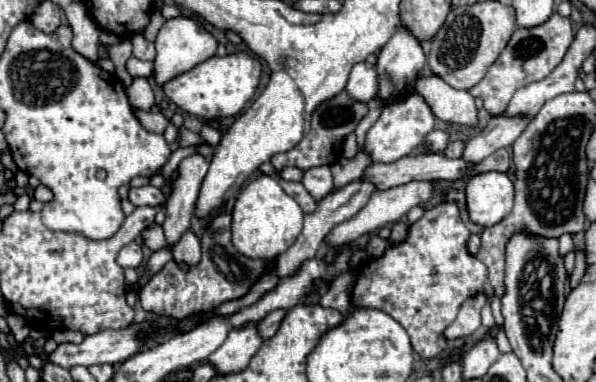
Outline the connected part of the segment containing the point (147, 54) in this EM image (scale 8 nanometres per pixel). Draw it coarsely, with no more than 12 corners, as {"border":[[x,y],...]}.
{"border":[[134,35],[134,57],[152,61],[156,51],[144,35]]}

